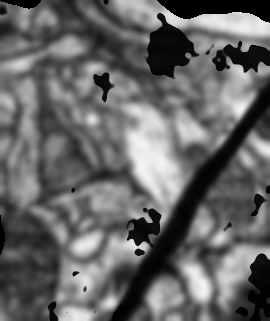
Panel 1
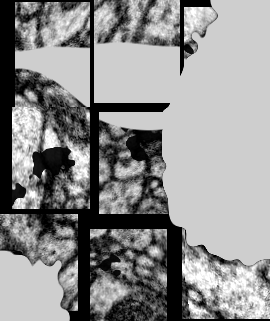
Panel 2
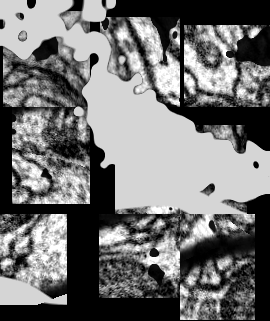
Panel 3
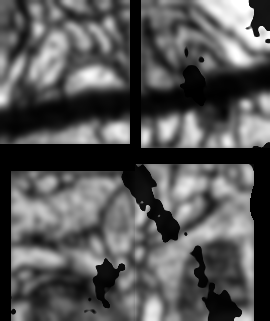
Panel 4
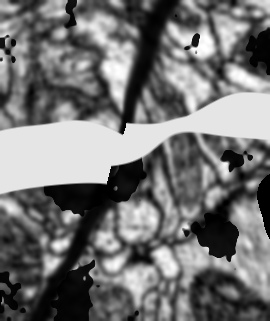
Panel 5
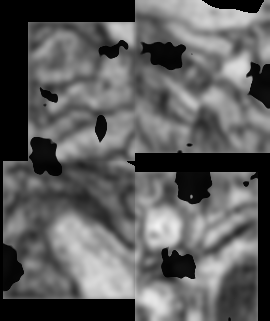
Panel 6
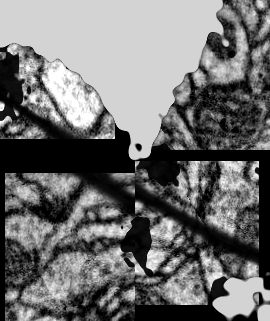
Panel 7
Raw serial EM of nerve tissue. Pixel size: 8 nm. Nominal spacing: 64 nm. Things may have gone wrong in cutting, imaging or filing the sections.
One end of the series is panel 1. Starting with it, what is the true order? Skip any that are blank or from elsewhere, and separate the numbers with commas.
1, 5, 6, 4, 2, 3, 7

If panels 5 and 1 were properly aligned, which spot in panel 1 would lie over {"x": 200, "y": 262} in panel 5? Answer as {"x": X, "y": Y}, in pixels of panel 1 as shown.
{"x": 240, "y": 272}

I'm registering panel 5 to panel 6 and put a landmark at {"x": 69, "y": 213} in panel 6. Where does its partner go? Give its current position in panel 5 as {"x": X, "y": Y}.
{"x": 89, "y": 4}

